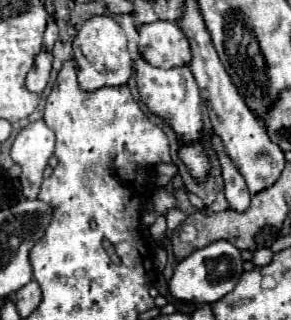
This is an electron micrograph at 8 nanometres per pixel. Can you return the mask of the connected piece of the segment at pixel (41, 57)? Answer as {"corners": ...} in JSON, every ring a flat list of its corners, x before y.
{"corners":[[41,49,37,53,35,65,29,71,29,75,27,75,27,89,31,89,33,93,41,93,45,89,47,79,49,79,49,73,51,73,51,61,53,61,51,51]]}

